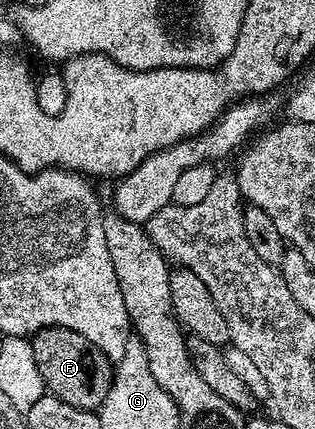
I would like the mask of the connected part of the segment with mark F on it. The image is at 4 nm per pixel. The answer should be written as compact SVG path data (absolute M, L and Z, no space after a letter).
M67 327L41 329L33 334L31 344L35 367L39 367L39 375L52 396L63 399L63 403L71 403L71 407L100 410L107 391L113 386L115 368L106 353L79 335L79 331L71 331Z

